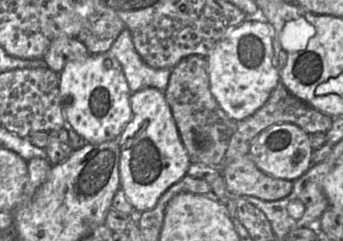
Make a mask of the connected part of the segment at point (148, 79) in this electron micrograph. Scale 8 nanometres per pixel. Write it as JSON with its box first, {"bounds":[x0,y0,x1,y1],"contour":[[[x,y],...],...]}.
{"bounds":[109,29,172,93],"contour":[[[128,29],[120,32],[109,51],[120,63],[131,93],[145,88],[165,91],[172,69],[148,66],[137,53]]]}

